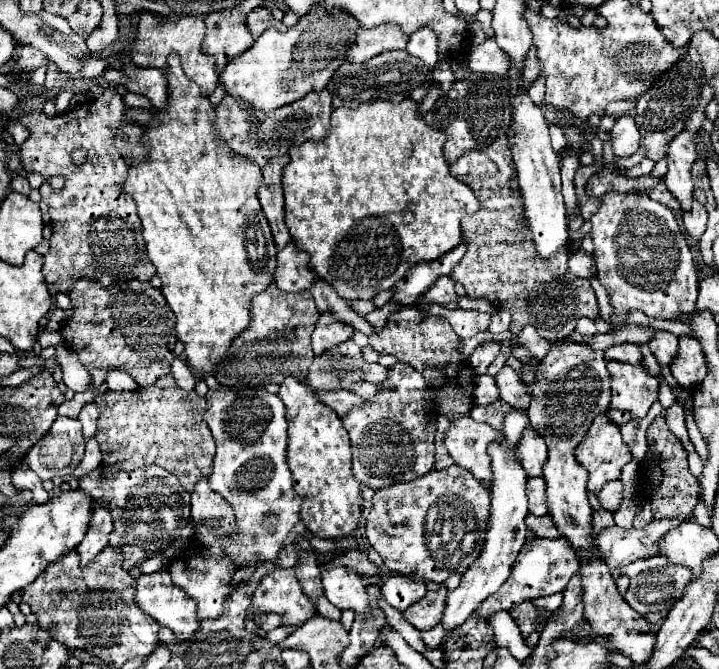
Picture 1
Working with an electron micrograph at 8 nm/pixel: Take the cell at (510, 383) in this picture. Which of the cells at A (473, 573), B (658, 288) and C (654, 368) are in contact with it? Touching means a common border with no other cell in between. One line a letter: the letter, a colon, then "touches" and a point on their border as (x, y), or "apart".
A: touches (519, 408)
B: apart
C: apart

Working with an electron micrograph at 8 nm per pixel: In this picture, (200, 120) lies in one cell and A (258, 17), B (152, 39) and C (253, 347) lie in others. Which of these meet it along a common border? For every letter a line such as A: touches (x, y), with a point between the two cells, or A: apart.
A: apart
B: touches (183, 71)
C: touches (244, 329)

